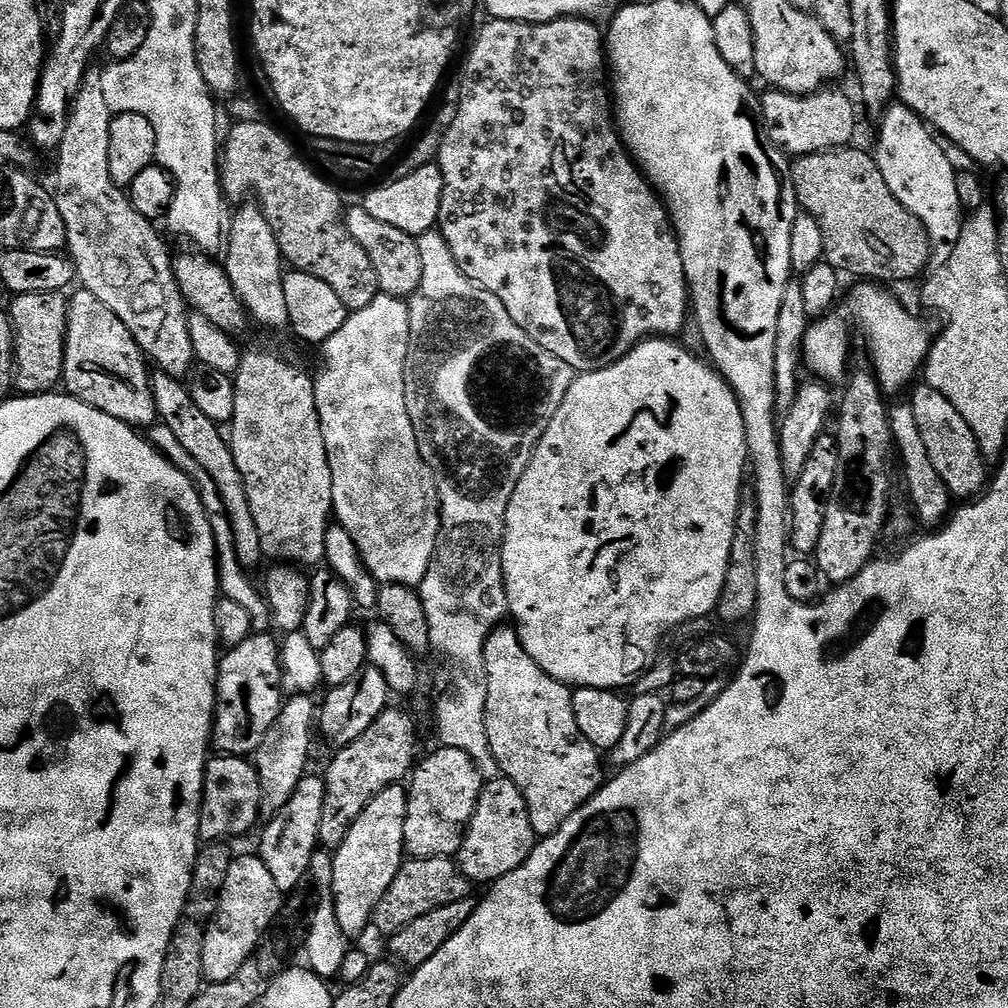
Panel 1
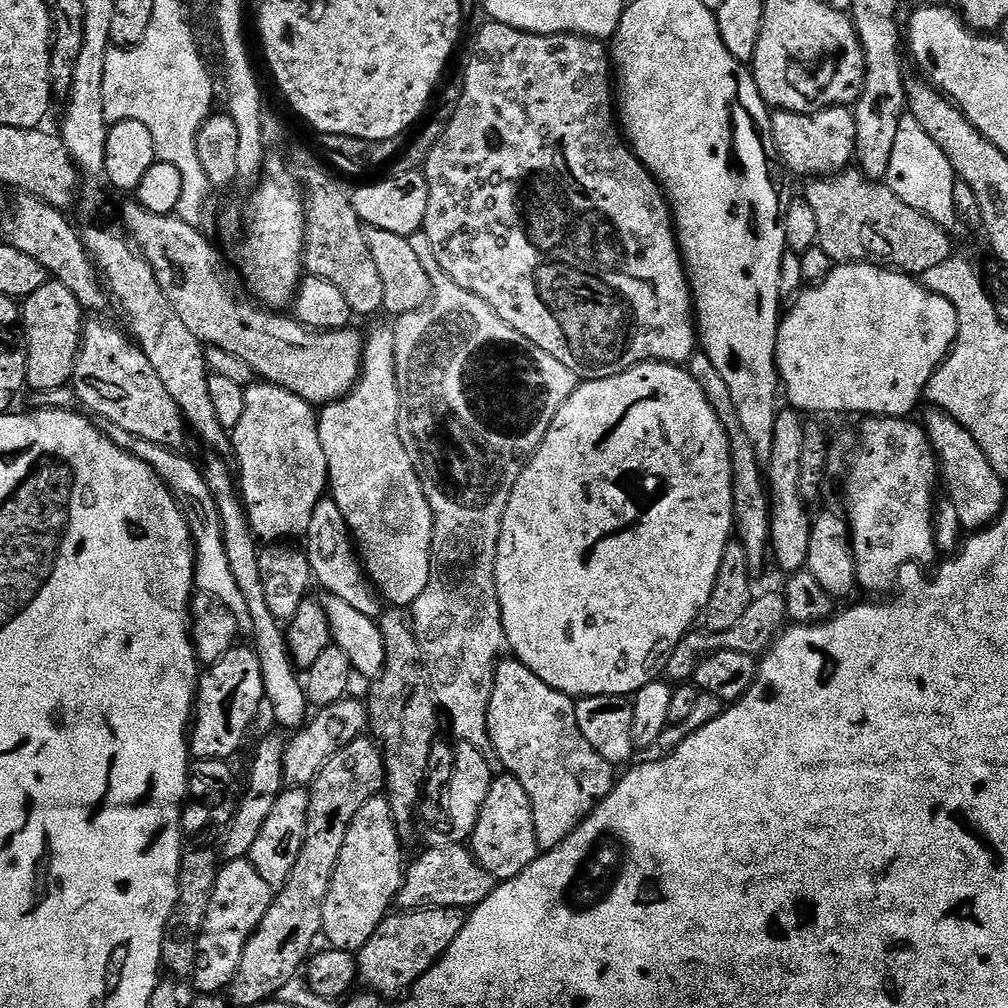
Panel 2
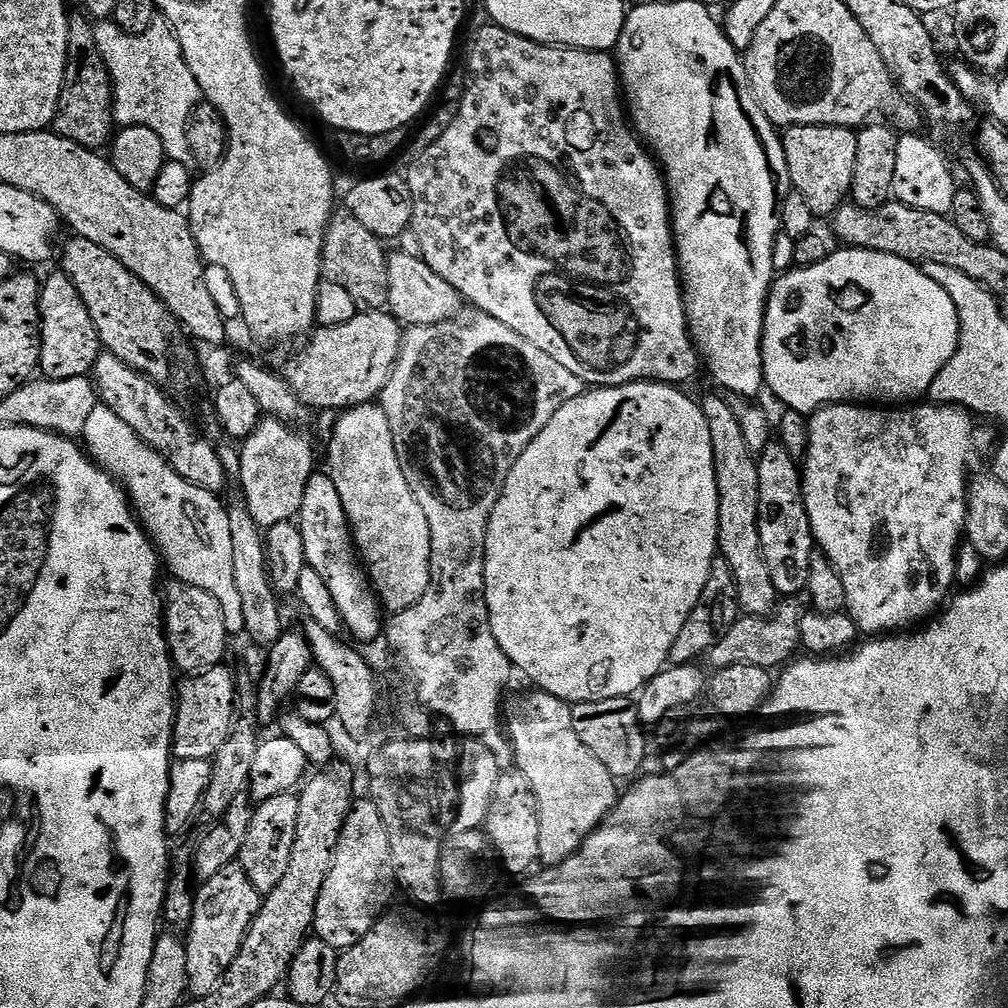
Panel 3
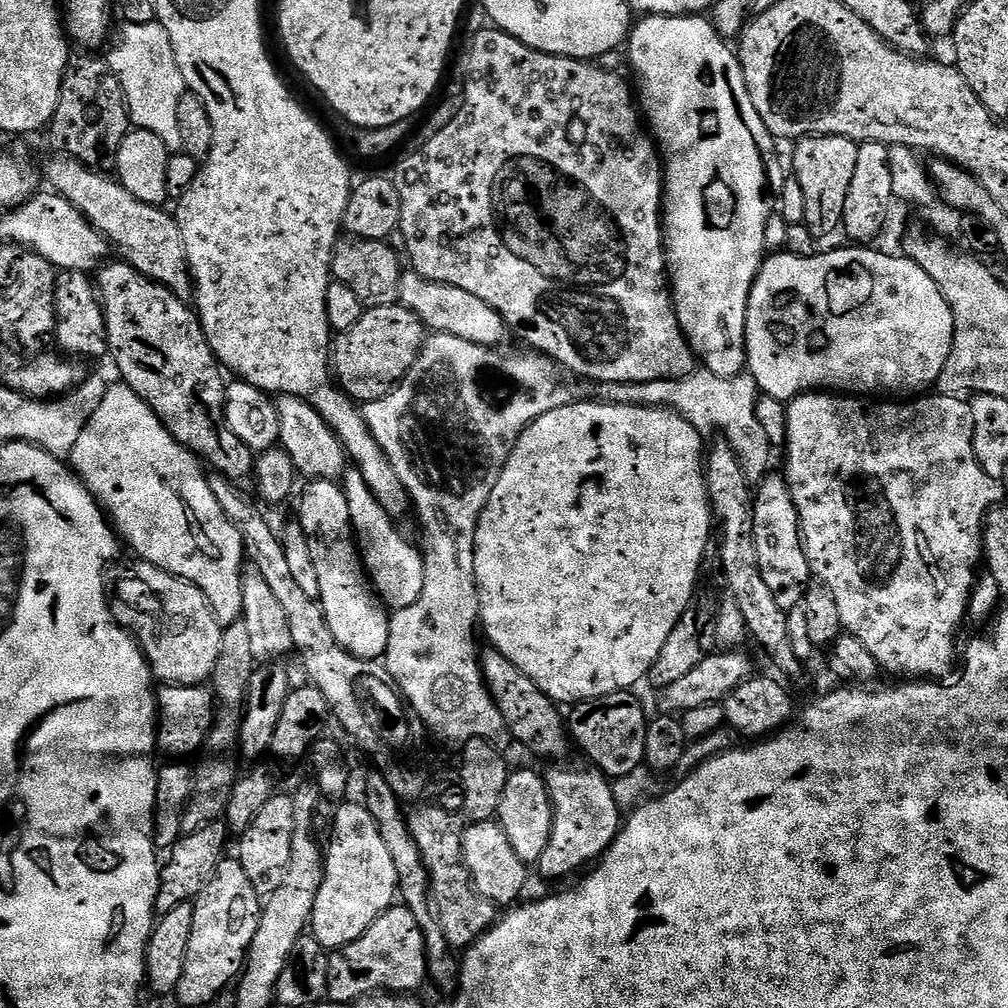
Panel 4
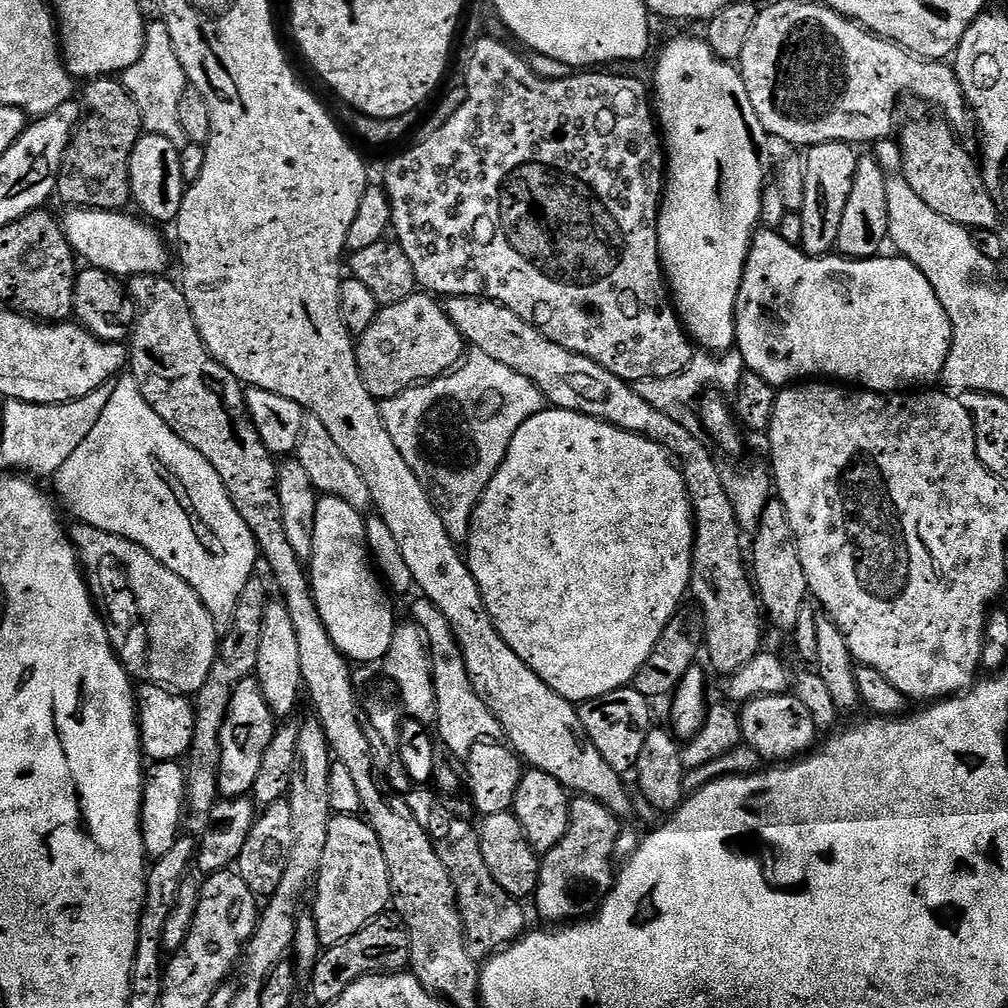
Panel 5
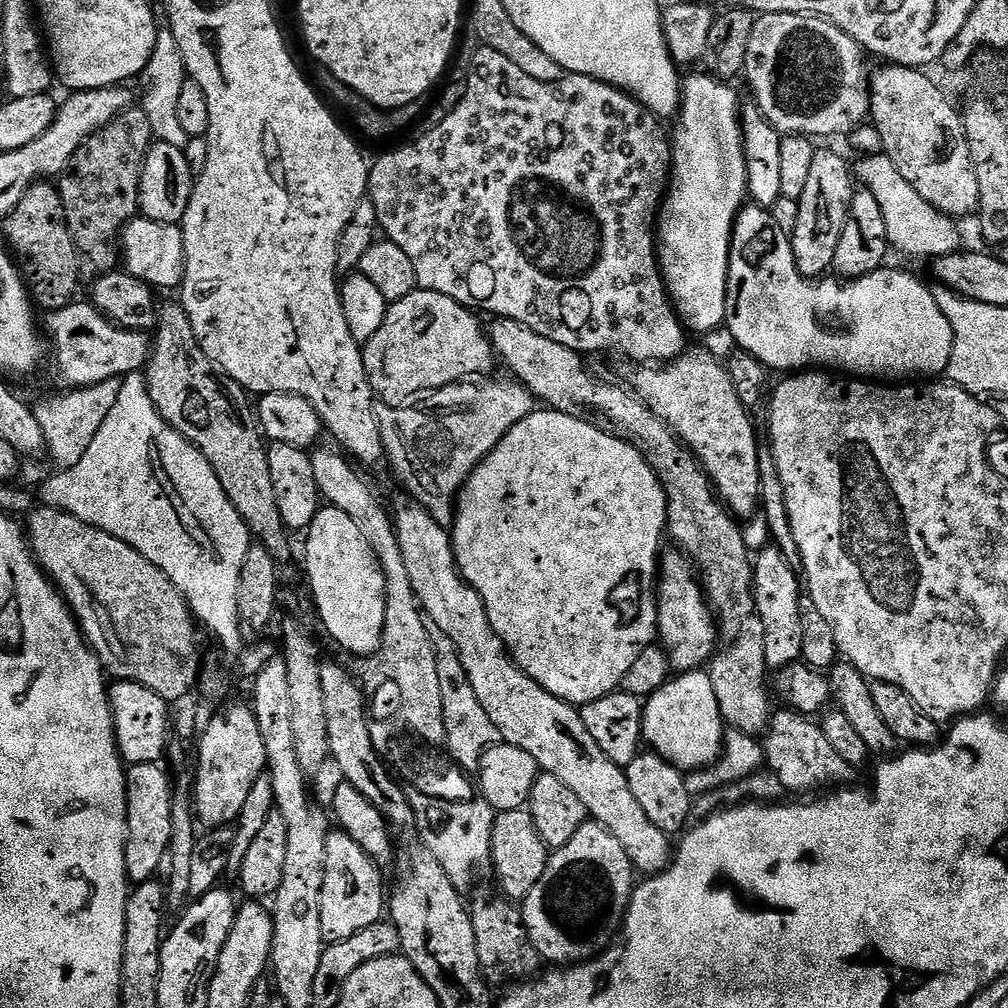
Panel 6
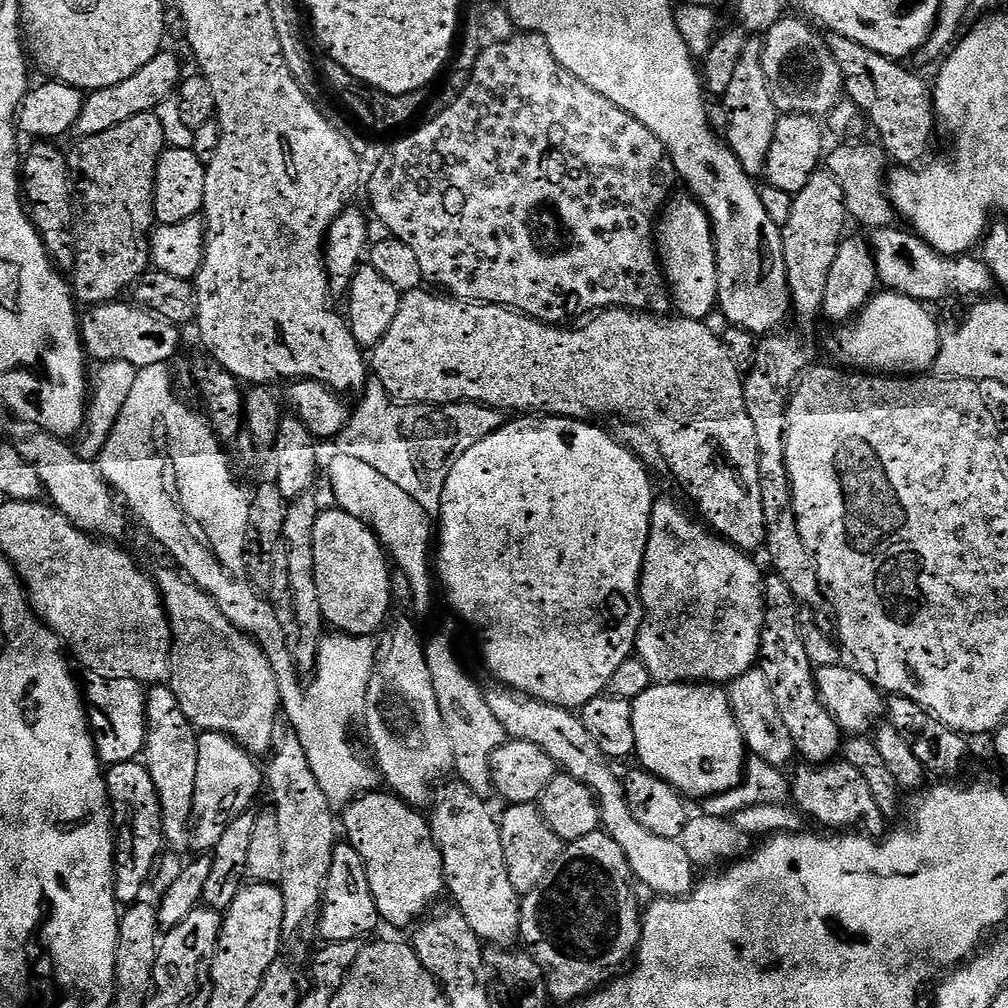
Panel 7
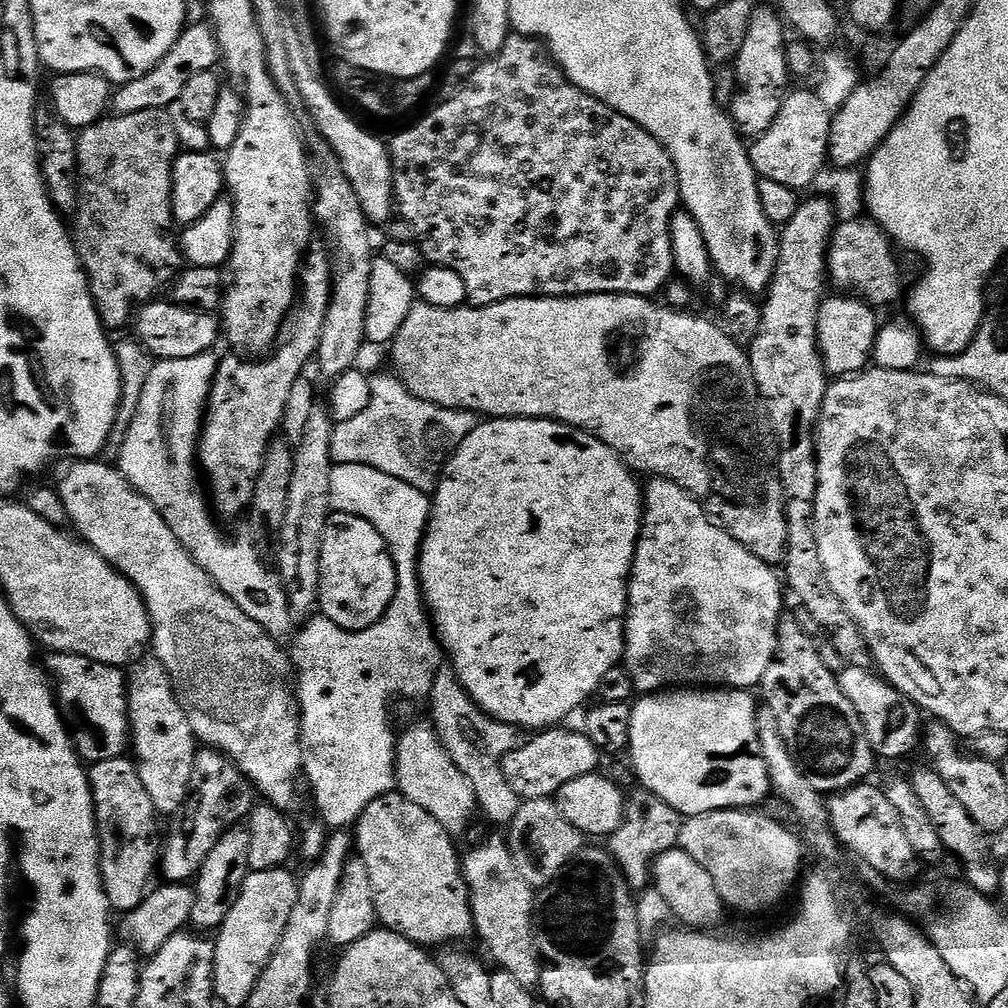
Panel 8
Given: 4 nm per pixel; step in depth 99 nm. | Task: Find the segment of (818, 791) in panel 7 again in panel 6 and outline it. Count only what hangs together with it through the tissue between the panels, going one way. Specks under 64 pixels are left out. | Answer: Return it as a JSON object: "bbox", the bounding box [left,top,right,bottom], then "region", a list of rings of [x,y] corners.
{"bbox":[762,711,858,792],"region":[[[773,711],[770,727],[762,740],[766,768],[782,782],[786,792],[812,792],[815,788],[832,790],[837,786],[851,785],[855,781],[852,779],[858,776],[857,769],[850,767],[833,750],[819,723],[803,712],[787,711]]]}

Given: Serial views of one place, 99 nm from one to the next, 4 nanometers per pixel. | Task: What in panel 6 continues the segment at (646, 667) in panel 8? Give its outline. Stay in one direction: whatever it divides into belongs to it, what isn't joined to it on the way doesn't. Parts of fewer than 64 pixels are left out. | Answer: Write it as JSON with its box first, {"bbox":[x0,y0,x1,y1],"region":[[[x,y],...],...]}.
{"bbox":[656,550,718,673],"region":[[[673,550],[665,551],[661,555],[658,565],[658,599],[656,601],[658,610],[658,640],[662,645],[664,653],[668,655],[669,665],[677,673],[694,672],[703,669],[711,661],[717,651],[718,625],[714,619],[714,613],[708,606],[708,601],[704,595],[703,587],[694,571],[694,565],[683,552]]]}

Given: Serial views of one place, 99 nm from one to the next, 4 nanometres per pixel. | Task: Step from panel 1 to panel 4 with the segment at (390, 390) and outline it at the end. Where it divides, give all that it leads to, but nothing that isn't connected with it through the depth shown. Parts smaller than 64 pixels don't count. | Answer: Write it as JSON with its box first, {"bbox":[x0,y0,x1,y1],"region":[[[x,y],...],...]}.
{"bbox":[342,470,426,610],"region":[[[349,470],[342,477],[342,487],[346,494],[346,502],[350,506],[350,522],[354,539],[360,549],[360,559],[364,561],[364,571],[376,590],[376,595],[389,610],[414,606],[418,602],[418,594],[422,594],[422,586],[426,582],[424,555],[404,537],[404,532],[395,524],[393,513],[378,502],[366,484],[366,478],[357,470]]]}

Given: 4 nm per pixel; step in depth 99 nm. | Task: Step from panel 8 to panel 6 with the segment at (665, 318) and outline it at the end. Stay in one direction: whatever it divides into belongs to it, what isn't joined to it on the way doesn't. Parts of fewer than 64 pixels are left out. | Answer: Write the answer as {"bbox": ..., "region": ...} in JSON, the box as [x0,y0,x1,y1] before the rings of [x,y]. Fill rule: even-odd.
{"bbox":[362,290,761,518],"region":[[[417,290],[406,294],[406,298],[391,301],[382,326],[374,334],[374,338],[362,345],[364,365],[373,397],[384,406],[404,406],[409,403],[408,396],[416,396],[419,392],[428,394],[435,389],[488,374],[483,372],[491,370],[494,353],[489,333],[485,325],[484,328],[480,325],[479,318],[481,319],[473,309],[437,292]],[[705,350],[685,351],[675,360],[667,361],[663,366],[640,366],[632,376],[631,387],[658,418],[668,423],[669,428],[687,444],[704,472],[712,480],[720,503],[737,518],[749,518],[756,515],[760,508],[760,453],[761,445],[756,445],[756,428],[752,425],[749,409],[739,401],[734,390],[727,367]]]}

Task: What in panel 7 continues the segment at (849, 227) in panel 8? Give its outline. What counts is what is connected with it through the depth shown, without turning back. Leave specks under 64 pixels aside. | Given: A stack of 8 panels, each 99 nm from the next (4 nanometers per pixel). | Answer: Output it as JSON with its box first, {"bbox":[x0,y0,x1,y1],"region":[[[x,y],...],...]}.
{"bbox":[870,228,994,302],"region":[[[877,228],[870,236],[876,263],[876,279],[887,291],[929,302],[928,300],[940,300],[943,296],[984,298],[994,288],[992,275],[983,260],[972,254],[944,256],[941,252],[934,251],[915,232],[901,228]]]}

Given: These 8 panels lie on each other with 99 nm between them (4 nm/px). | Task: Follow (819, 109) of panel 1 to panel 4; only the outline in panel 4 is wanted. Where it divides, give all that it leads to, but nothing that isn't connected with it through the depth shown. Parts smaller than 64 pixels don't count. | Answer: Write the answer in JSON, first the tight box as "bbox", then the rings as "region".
{"bbox":[792,136,860,238],"region":[[[805,136],[795,141],[792,152],[794,178],[802,186],[806,198],[806,218],[803,224],[818,238],[841,231],[846,210],[846,193],[854,178],[860,144],[841,136]]]}

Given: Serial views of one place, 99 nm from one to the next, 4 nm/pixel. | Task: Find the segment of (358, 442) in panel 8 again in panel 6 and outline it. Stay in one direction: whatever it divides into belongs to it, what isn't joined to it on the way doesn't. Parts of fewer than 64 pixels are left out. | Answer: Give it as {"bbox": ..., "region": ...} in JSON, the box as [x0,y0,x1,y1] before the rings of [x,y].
{"bbox":[379,379,534,529],"region":[[[507,379],[461,382],[435,389],[421,408],[384,406],[379,409],[380,441],[384,444],[387,463],[392,463],[397,478],[408,487],[405,488],[407,495],[419,502],[443,528],[451,529],[452,521],[456,519],[460,489],[473,470],[491,454],[498,442],[502,442],[502,438],[506,438],[506,434],[510,434],[510,430],[514,430],[514,426],[518,426],[518,422],[522,422],[522,418],[534,410],[532,393],[515,379]]]}

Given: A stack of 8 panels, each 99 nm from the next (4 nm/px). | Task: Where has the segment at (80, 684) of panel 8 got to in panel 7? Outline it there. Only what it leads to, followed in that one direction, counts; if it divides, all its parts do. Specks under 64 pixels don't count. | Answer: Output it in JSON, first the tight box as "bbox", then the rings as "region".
{"bbox":[82,674,148,766],"region":[[[92,674],[89,677],[88,681],[83,681],[82,695],[88,714],[88,726],[94,733],[96,755],[100,757],[101,765],[111,766],[137,759],[143,753],[148,734],[148,693],[145,685],[129,676],[114,678]]]}

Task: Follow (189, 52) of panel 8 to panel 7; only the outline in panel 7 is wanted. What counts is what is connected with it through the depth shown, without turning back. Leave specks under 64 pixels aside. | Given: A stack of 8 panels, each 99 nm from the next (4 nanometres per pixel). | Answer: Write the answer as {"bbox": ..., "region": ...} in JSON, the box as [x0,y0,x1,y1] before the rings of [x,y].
{"bbox":[75,50,181,137],"region":[[[161,50],[153,60],[146,62],[146,66],[142,66],[142,70],[138,70],[138,74],[130,74],[126,82],[89,91],[85,95],[82,114],[78,118],[75,131],[80,132],[81,137],[102,134],[102,130],[111,130],[134,114],[156,112],[162,102],[175,97],[181,79],[179,58],[168,50]]]}

